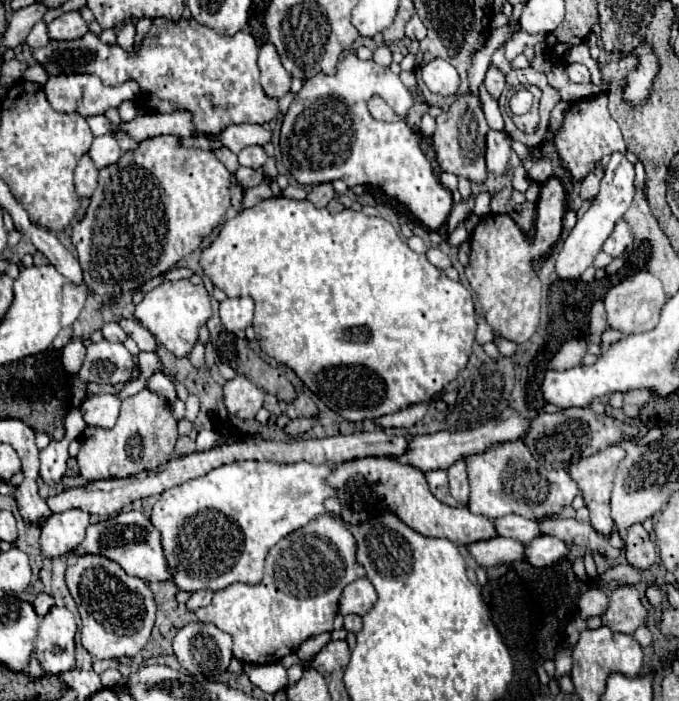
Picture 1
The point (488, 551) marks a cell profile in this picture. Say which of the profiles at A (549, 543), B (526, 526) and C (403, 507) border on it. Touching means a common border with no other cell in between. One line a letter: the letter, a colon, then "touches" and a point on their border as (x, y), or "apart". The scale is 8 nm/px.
A: touches (525, 552)
B: touches (512, 538)
C: touches (481, 540)

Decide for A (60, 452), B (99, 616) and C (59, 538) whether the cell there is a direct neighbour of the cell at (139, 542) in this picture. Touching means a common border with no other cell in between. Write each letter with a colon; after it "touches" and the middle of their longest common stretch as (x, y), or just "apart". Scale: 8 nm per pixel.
A: apart
B: touches (115, 562)
C: touches (82, 539)

